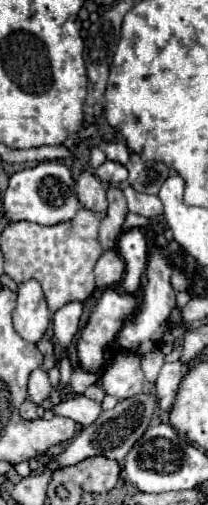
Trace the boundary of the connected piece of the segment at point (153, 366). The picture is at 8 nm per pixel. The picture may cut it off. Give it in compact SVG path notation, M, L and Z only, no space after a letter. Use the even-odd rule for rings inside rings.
M158 347L158 351L150 351L150 355L142 357L142 371L148 381L156 381L162 365L164 365L164 353L160 347Z

